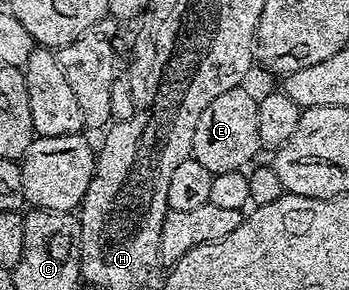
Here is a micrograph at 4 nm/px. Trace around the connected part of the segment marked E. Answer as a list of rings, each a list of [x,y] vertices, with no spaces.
[[[244,88],[221,92],[197,116],[197,128],[193,132],[191,153],[198,162],[205,164],[211,174],[220,174],[230,170],[243,170],[252,161],[251,157],[261,150],[257,136],[256,95],[251,95]]]

